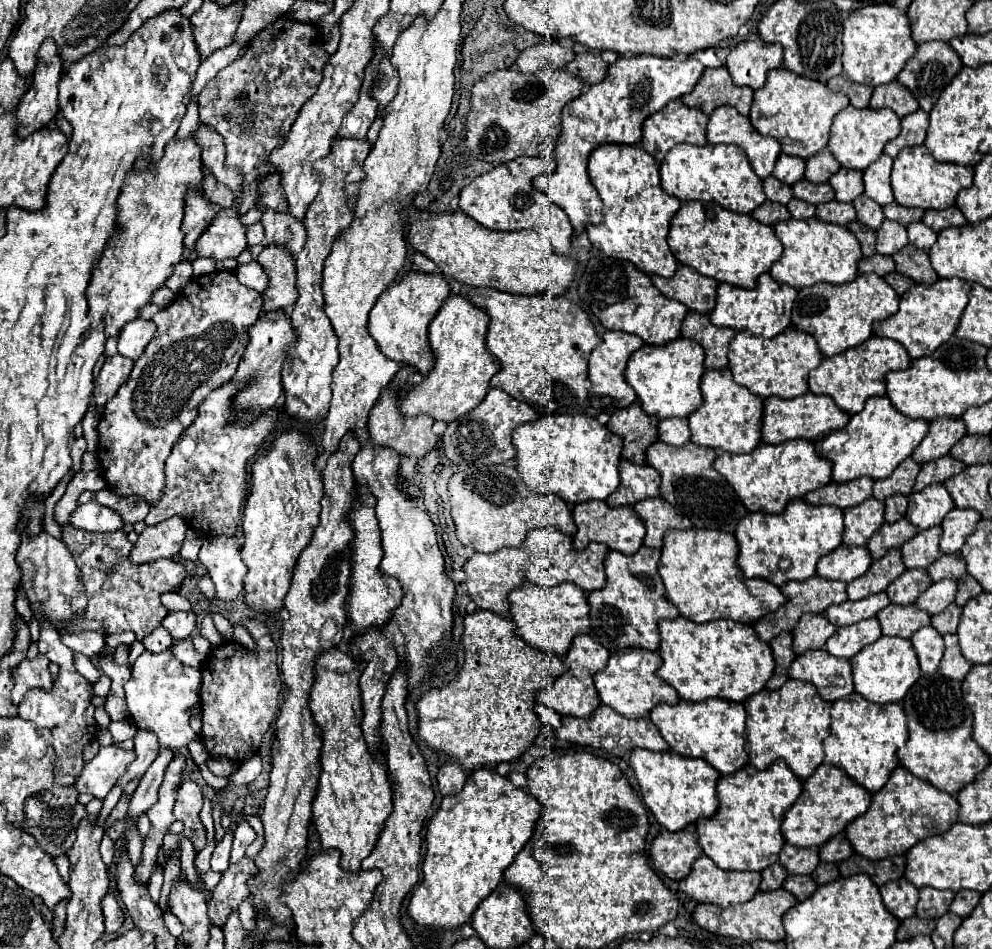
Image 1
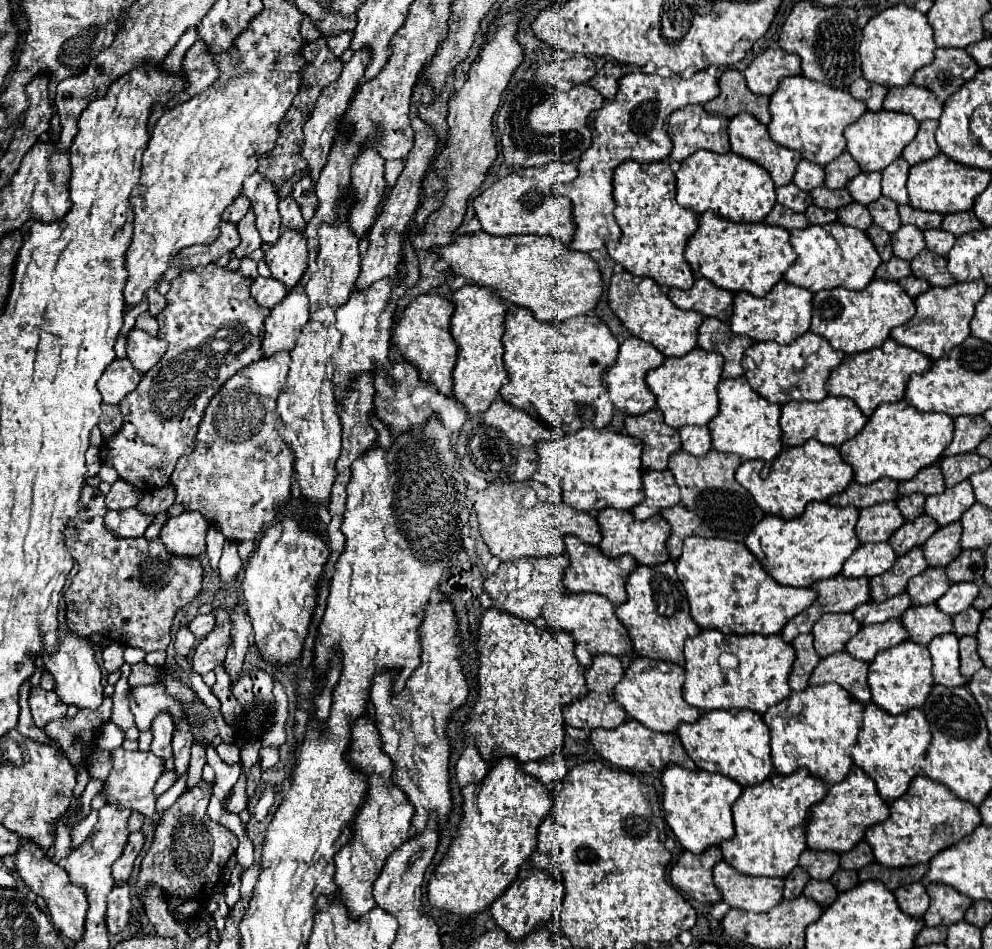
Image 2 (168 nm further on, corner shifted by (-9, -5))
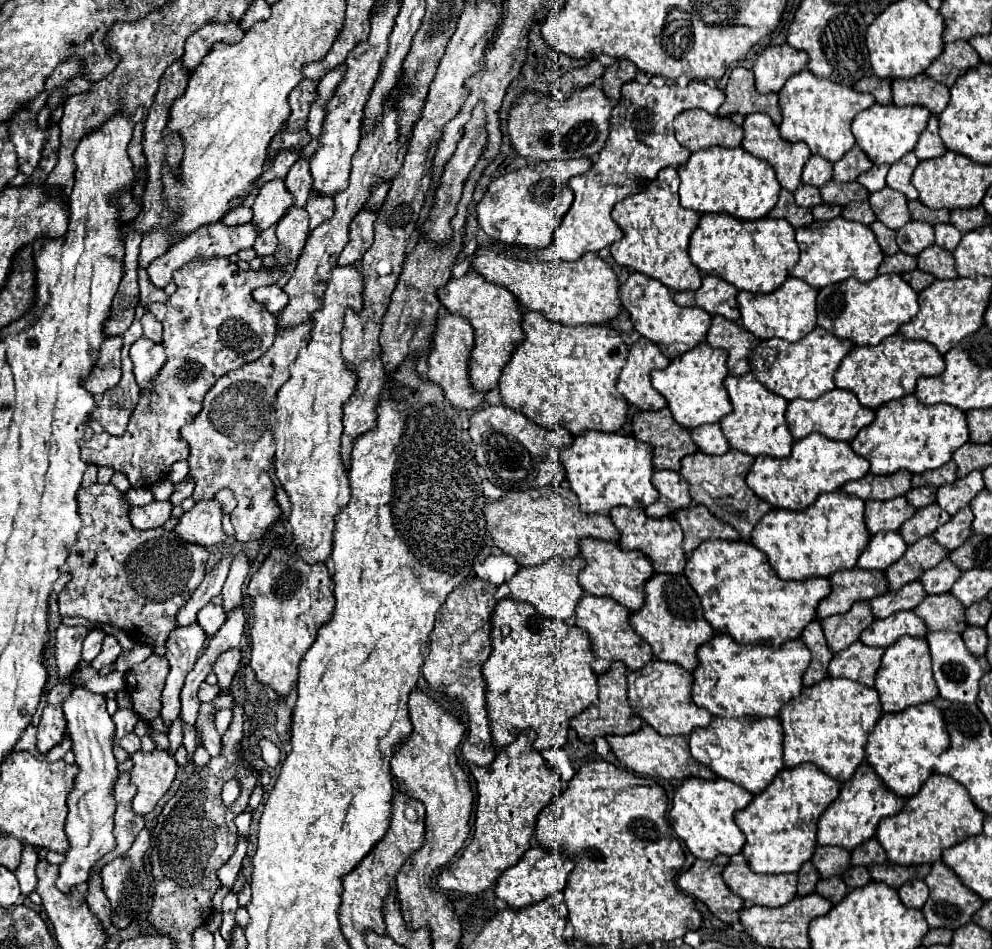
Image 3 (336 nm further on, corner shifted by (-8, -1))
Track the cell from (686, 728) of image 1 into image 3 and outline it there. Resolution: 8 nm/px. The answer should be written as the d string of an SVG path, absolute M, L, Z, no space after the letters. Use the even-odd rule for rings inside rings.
M713 718L707 728L693 728L689 748L697 762L711 768L719 778L727 778L751 794L759 794L783 770L783 728L777 718Z

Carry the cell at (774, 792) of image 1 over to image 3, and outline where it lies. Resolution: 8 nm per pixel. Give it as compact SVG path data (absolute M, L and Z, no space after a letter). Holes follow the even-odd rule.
M803 762L795 768L785 768L781 770L775 780L761 792L755 794L753 800L749 802L747 808L739 810L735 814L735 822L745 834L745 846L741 854L745 856L749 868L757 874L789 874L797 872L803 862L807 862L813 856L813 850L817 846L817 820L825 812L825 808L837 798L839 792L839 782L833 780L829 774L821 772L813 762Z

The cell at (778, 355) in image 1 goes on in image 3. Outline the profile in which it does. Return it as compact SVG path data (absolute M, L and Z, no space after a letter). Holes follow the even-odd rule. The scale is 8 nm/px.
M815 328L813 332L809 332L799 342L785 342L781 338L761 340L759 346L755 348L755 352L761 358L771 360L773 366L771 366L769 372L761 372L761 374L753 372L753 376L767 390L783 396L785 400L795 400L795 398L817 400L819 396L823 396L825 392L835 388L833 374L839 368L839 364L845 358L845 354L849 354L851 348L853 348L851 340L839 340L831 332L825 332L823 328Z

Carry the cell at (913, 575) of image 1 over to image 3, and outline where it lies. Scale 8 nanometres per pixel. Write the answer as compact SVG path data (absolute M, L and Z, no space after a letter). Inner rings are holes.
M945 558L937 566L923 572L919 582L923 584L923 590L927 594L945 594L949 592L949 588L959 576L961 576L961 570L957 570L957 566L949 558Z

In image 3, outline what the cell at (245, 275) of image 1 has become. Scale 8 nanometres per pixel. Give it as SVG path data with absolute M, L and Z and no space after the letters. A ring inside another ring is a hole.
M277 284L257 288L253 292L253 300L257 300L259 304L263 304L271 314L279 312L287 304L287 296L285 296L285 292Z

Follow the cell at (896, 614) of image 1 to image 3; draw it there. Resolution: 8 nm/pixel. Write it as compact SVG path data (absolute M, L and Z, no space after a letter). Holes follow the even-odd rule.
M949 594L939 596L927 596L915 610L913 610L927 626L929 632L935 630L949 630L949 632L963 632L967 628L965 624L965 608L953 600Z

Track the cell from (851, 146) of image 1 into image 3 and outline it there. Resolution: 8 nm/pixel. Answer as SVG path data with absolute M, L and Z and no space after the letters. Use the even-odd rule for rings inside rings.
M873 104L871 108L859 112L853 118L851 130L855 136L857 146L869 156L869 160L873 164L893 164L897 162L901 156L905 156L907 152L911 152L919 140L919 134L925 130L927 120L929 120L929 110L925 110L923 106L879 106Z

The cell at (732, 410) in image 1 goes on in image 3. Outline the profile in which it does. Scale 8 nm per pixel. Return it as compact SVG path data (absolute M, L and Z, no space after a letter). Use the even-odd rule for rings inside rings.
M751 372L745 376L727 376L725 388L729 392L733 412L727 414L719 424L721 424L723 436L729 440L729 448L741 450L751 456L771 456L771 458L789 456L793 446L793 436L789 434L789 428L785 422L787 400L763 388L761 382L755 380Z

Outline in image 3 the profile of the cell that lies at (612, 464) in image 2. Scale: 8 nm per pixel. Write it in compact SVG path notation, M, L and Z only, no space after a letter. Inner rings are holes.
M589 430L581 436L573 436L571 446L559 450L563 460L567 482L571 490L579 498L581 512L585 514L609 514L615 506L629 508L647 508L653 504L659 494L651 484L653 464L651 464L651 448L645 442L635 440L633 436L619 436Z

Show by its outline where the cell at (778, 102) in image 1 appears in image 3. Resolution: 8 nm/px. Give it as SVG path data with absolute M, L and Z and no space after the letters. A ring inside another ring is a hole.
M805 68L799 74L791 76L779 92L779 108L783 120L777 128L783 140L803 140L813 154L829 162L837 162L845 152L855 146L855 138L851 134L851 120L855 118L855 114L867 110L873 104L873 96L859 94L851 86L841 86L831 80L817 78Z

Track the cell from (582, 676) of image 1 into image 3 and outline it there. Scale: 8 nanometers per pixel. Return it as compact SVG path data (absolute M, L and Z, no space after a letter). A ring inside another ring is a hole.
M613 662L607 672L603 672L597 680L599 686L599 698L595 704L585 708L581 714L571 718L571 728L577 732L577 736L583 742L591 742L595 736L607 736L607 734L629 734L635 732L635 728L641 728L643 720L631 710L627 702L627 666L621 662Z

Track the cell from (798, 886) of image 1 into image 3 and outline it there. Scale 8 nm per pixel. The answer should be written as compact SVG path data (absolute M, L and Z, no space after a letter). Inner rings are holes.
M833 876L833 878L821 878L817 882L815 892L821 894L823 898L827 898L835 906L835 904L839 904L843 900L843 896L849 892L849 888L845 886L845 882L839 876Z

